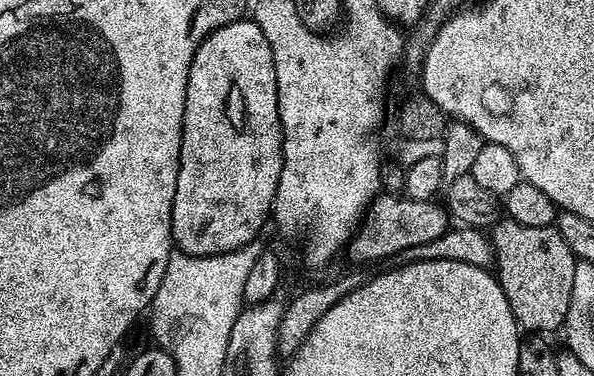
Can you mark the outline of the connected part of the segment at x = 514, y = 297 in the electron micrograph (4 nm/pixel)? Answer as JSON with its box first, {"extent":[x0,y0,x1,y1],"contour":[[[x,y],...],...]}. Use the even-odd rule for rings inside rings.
{"extent":[491,219,578,335],"contour":[[[501,219],[492,226],[491,240],[495,276],[503,287],[503,295],[507,295],[507,303],[515,315],[518,326],[529,335],[549,335],[552,329],[560,330],[571,307],[571,282],[575,280],[575,267],[578,263],[571,247],[567,247],[567,239],[563,239],[563,235],[553,225],[523,227],[523,223]]]}

